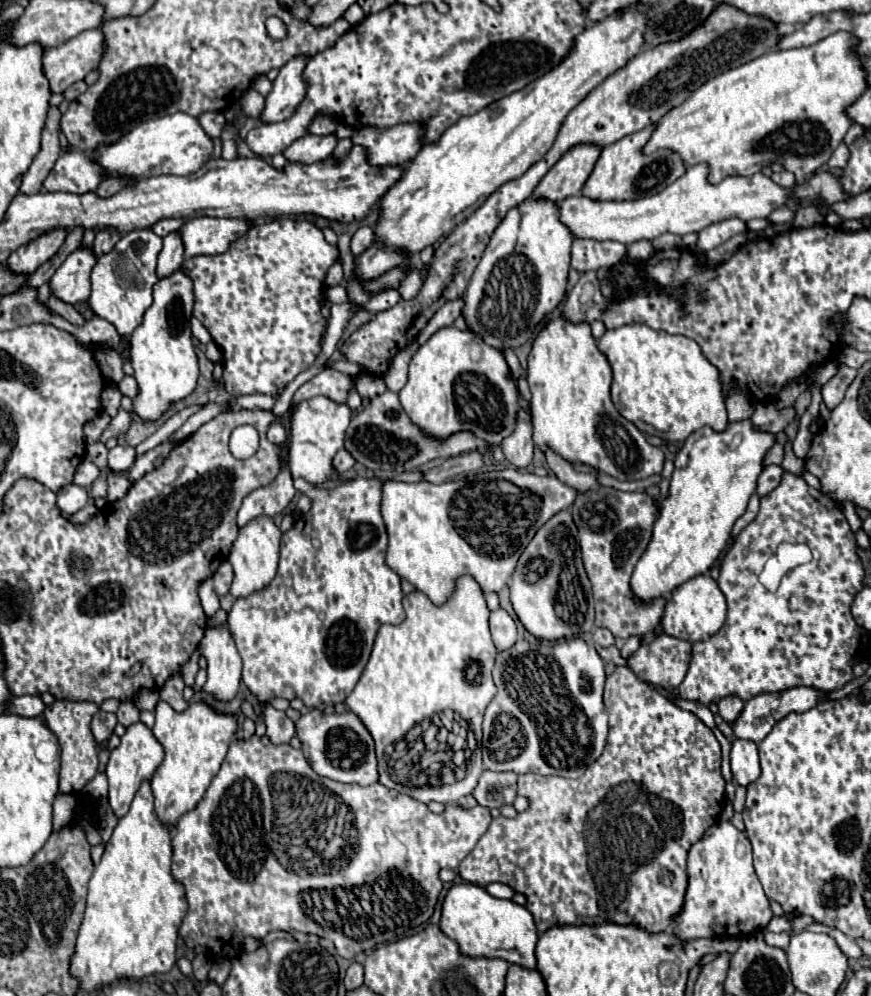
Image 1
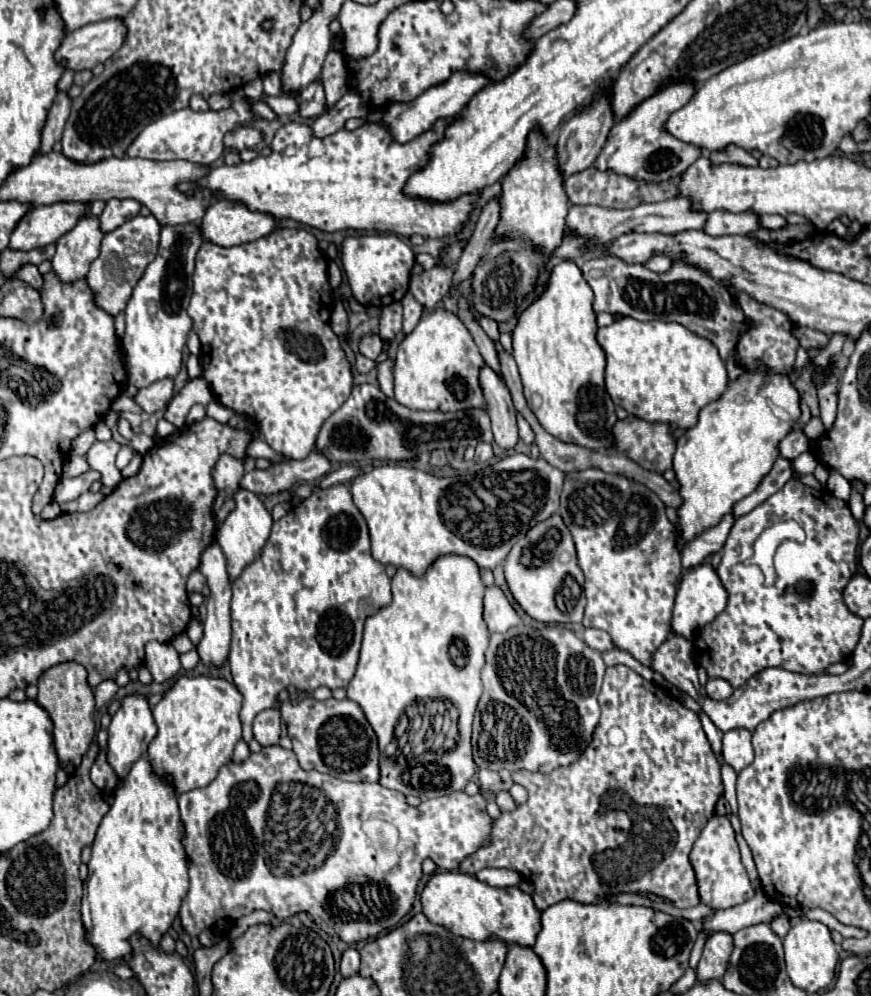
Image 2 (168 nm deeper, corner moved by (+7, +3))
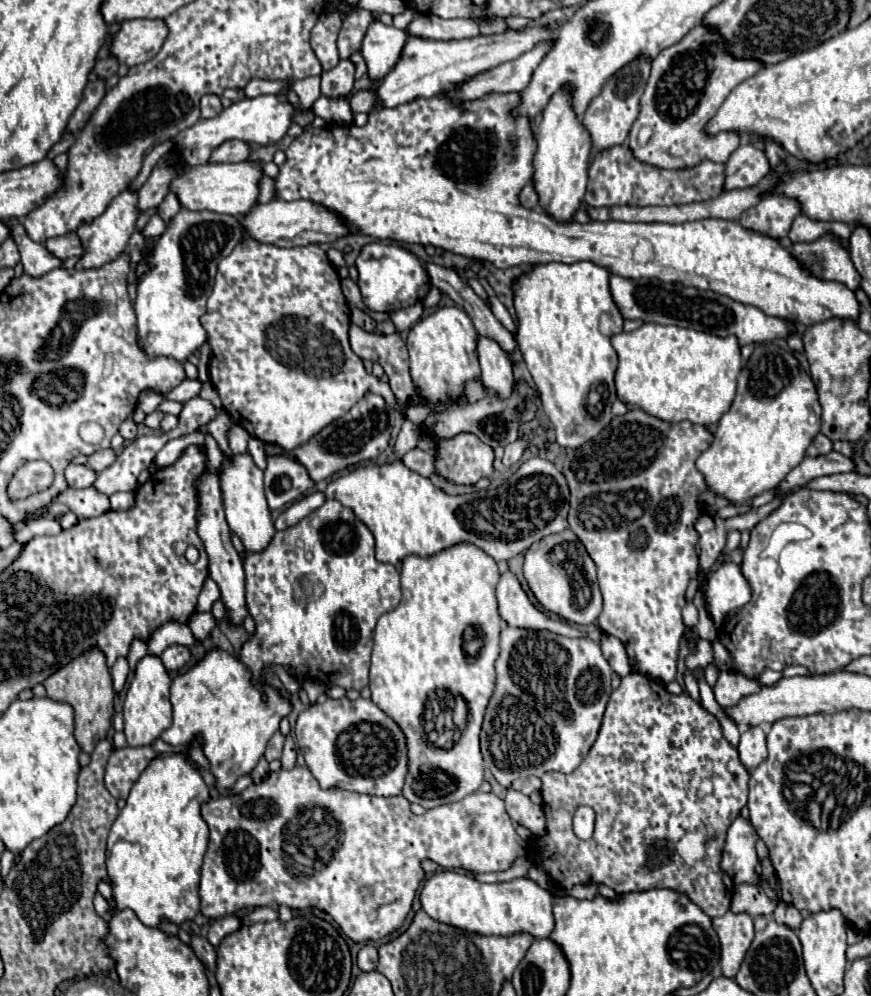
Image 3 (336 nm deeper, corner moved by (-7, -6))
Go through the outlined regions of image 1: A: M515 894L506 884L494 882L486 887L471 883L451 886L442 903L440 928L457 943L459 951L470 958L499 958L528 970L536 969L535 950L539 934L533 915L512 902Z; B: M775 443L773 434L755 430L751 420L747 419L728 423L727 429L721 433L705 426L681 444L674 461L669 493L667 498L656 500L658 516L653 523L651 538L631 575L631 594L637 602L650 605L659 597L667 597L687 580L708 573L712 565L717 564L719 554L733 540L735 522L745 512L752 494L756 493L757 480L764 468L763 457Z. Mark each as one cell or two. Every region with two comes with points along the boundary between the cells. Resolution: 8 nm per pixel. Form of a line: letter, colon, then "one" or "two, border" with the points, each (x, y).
A: two, border (486, 887), (495, 897), (510, 899)
B: one

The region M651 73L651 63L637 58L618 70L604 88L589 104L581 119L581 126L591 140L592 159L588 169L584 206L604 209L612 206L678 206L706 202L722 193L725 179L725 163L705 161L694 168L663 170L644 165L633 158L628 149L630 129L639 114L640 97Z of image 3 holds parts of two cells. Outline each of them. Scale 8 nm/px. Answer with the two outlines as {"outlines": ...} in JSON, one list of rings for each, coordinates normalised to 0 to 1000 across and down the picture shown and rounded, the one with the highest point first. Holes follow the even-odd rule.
{"outlines":[[[[731,58],[730,61],[716,66],[716,69],[710,70],[706,77],[701,78],[693,88],[692,93],[687,94],[676,104],[668,116],[667,127],[670,127],[676,135],[680,155],[720,144],[723,130],[734,114],[735,97],[741,90],[746,73],[747,63],[741,61],[741,58]]],[[[720,144],[700,151],[680,155],[675,170],[670,207],[693,210],[703,207],[778,207],[811,203],[829,194],[832,180],[832,164],[809,162],[797,169],[761,171],[739,166],[727,159]]]]}

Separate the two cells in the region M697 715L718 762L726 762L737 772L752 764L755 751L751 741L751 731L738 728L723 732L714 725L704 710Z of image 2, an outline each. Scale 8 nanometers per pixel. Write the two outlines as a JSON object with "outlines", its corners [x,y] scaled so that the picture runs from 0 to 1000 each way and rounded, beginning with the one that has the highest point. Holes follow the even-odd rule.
{"outlines":[[[[808,713],[804,714],[800,717],[804,722],[804,727],[806,727],[806,731],[811,735],[811,740],[815,746],[815,749],[821,755],[822,761],[824,761],[824,765],[830,765],[829,759],[829,741],[830,741],[830,734],[827,734],[820,725],[815,723],[815,720],[808,716]]],[[[847,731],[830,735],[829,747],[830,765],[839,768],[846,775],[863,767],[867,754],[862,744],[862,734]]]]}

